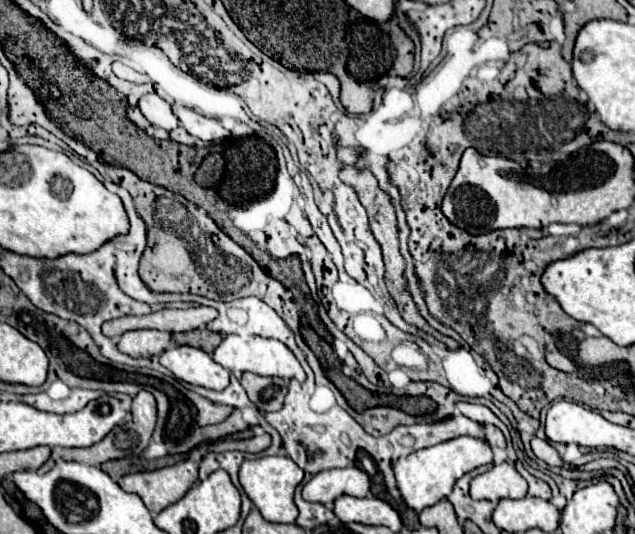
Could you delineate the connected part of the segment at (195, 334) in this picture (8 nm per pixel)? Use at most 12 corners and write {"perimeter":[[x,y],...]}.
{"perimeter":[[208,329],[172,335],[172,345],[212,353],[222,337]]}

